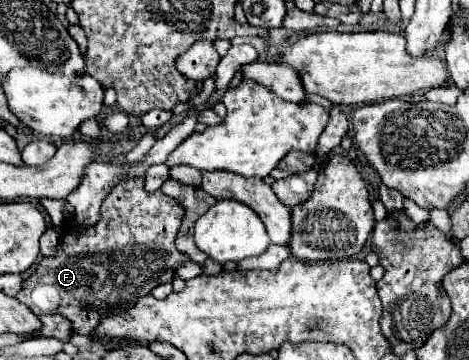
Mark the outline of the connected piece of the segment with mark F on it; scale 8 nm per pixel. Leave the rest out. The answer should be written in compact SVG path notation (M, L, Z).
M124 177L102 201L100 221L84 227L70 225L68 231L62 231L56 255L44 257L36 265L36 271L22 281L22 293L18 293L16 299L34 315L62 313L72 323L74 333L92 335L106 313L124 313L130 305L134 305L134 301L146 297L154 287L172 283L176 267L190 261L184 253L178 253L178 247L174 245L178 229L182 227L182 217L182 205L162 191L148 193L144 189L144 177Z

